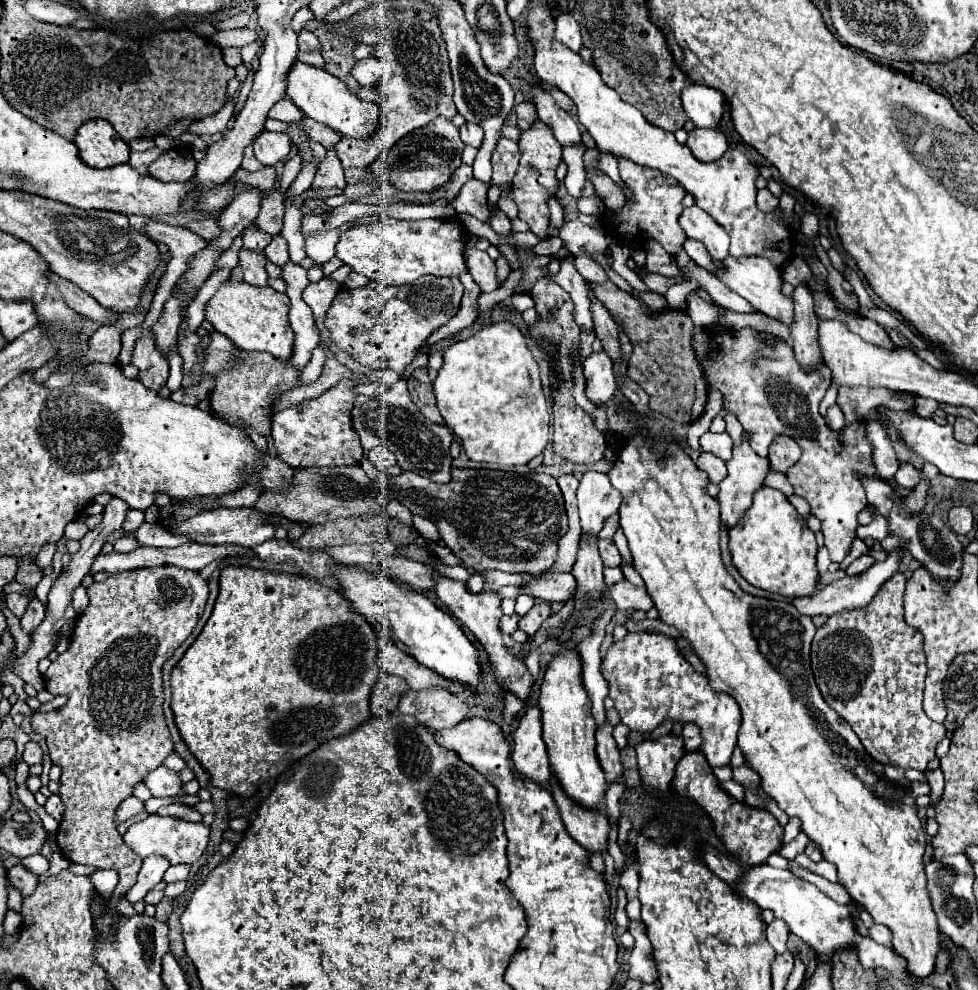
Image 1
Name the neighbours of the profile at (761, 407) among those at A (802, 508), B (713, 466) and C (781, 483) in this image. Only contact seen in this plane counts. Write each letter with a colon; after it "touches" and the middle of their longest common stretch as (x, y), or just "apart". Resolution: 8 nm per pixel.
A: touches (805, 501)
B: apart
C: touches (789, 482)

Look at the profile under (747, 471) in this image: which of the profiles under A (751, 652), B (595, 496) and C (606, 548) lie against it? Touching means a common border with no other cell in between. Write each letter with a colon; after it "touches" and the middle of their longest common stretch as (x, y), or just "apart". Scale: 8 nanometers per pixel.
A: touches (719, 509)
B: apart
C: apart

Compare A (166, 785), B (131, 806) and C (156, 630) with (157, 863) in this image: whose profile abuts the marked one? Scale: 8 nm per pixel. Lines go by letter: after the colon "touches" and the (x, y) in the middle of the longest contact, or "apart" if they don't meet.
A: apart
B: apart
C: touches (136, 877)

